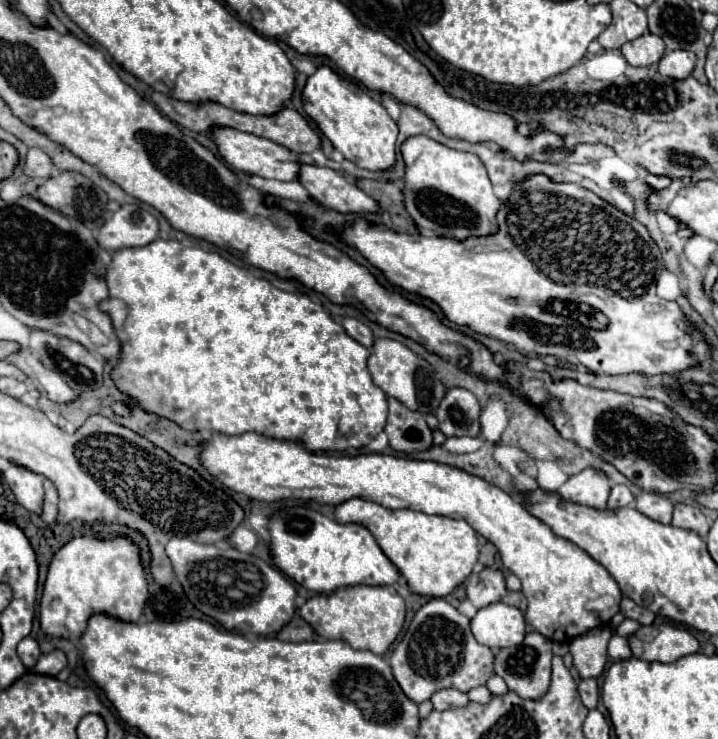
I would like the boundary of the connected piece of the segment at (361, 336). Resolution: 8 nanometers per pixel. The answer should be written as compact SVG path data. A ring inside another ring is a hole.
M345 318L345 320L341 322L341 326L343 326L343 330L345 330L353 340L357 340L359 344L363 344L365 348L369 348L369 346L373 344L373 334L371 334L371 330L369 330L365 324L361 324L357 318Z

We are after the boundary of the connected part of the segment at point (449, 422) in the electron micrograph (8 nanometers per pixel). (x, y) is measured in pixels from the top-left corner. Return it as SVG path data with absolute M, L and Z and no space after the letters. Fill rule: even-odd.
M451 388L437 408L439 430L447 436L477 436L481 406L465 388Z

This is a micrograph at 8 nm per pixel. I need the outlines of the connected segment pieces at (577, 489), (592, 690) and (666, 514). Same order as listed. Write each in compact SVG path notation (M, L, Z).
M585 468L583 472L571 476L557 492L563 500L585 504L591 508L605 508L611 484L601 470Z
M587 678L587 680L581 680L579 682L579 696L583 700L583 704L591 710L597 706L599 702L599 690L597 690L597 682L593 678Z
M641 492L635 500L635 506L641 514L649 516L651 520L657 520L661 524L669 524L671 522L671 514L673 514L673 506L669 500L665 500L659 494L651 494L651 492Z

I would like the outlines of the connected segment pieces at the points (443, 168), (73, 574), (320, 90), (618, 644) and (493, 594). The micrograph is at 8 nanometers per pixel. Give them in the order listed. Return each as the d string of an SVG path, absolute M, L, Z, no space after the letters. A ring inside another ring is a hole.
M427 136L407 138L401 146L401 154L403 154L405 166L407 166L407 170L405 170L405 208L421 230L431 230L435 236L453 238L459 242L467 240L471 236L497 234L497 230L499 230L497 212L503 206L503 202L495 196L487 170L475 154L451 150Z
M75 536L55 552L49 564L39 604L41 628L55 638L77 640L93 612L107 612L127 622L139 622L147 598L149 584L141 564L141 548L129 536Z
M321 66L313 76L309 76L303 90L303 108L317 122L321 132L331 140L335 150L339 150L347 160L371 172L391 170L397 162L397 122L387 114L387 110L375 102L365 90L347 78L341 78L331 68Z
M613 636L609 640L609 656L613 660L625 660L625 658L631 658L631 650L627 646L627 638L621 638L621 636Z
M483 568L479 574L471 574L465 580L465 590L467 590L467 598L477 608L483 608L487 604L499 602L507 594L505 576L501 570Z

